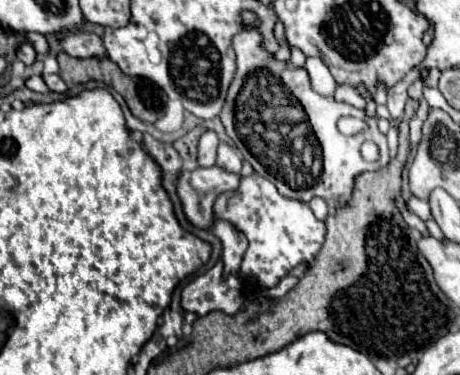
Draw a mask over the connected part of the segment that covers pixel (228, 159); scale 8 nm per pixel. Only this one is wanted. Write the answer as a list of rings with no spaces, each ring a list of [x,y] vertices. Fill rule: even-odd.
[[[221,143],[219,151],[217,151],[217,167],[223,167],[225,171],[231,171],[231,173],[239,175],[239,171],[241,171],[241,157],[227,143]]]

